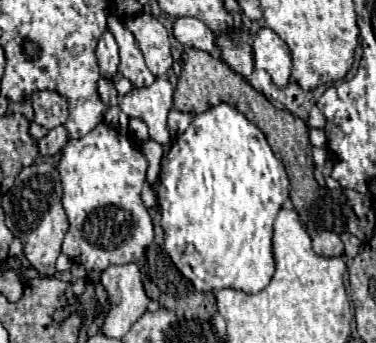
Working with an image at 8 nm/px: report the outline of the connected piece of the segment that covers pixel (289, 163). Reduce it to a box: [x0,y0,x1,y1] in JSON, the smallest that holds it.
[174,48,358,234]

